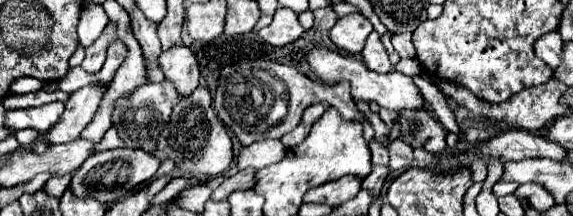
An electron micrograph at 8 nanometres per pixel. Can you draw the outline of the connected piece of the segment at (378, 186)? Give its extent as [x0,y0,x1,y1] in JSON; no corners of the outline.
[363,167,389,199]

